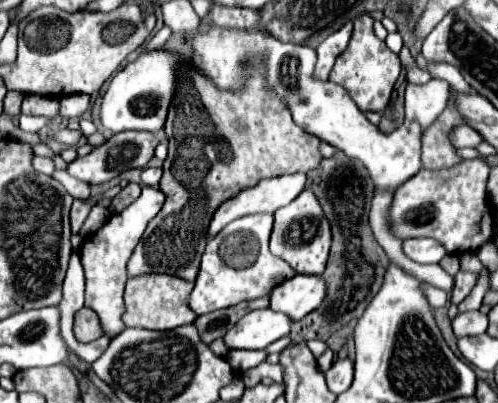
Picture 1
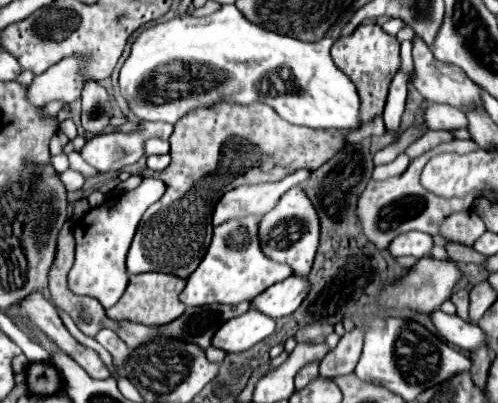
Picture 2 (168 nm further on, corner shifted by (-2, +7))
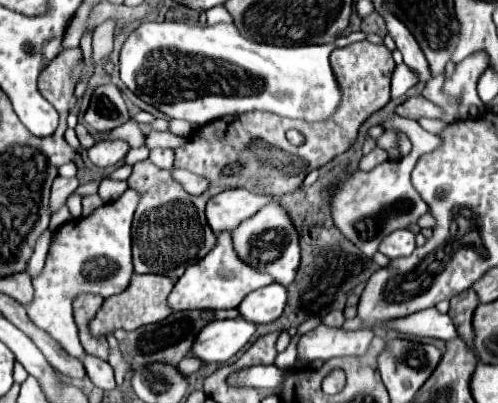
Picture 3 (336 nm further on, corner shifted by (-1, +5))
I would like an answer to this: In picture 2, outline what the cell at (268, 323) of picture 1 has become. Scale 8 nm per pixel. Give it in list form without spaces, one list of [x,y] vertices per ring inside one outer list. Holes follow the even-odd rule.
[[[246,311],[240,317],[226,321],[220,331],[216,331],[212,345],[228,351],[228,353],[242,353],[252,345],[264,341],[276,331],[276,321],[266,317],[260,311]]]

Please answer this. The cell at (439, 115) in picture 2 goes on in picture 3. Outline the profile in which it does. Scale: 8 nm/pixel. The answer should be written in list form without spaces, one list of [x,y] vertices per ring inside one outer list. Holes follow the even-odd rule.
[[[413,95],[407,101],[403,101],[401,105],[397,105],[397,115],[401,117],[409,117],[409,119],[421,119],[421,117],[429,117],[429,119],[439,119],[441,109],[437,105],[433,105],[431,101],[427,101],[421,95]]]

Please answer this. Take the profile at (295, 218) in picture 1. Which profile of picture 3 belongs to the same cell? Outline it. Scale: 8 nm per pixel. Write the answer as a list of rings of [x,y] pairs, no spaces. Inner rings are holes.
[[[279,203],[265,205],[259,213],[243,221],[237,229],[231,231],[231,241],[235,247],[235,253],[239,253],[239,259],[243,259],[247,265],[255,267],[257,271],[263,271],[273,277],[273,281],[281,285],[289,285],[295,279],[295,271],[299,267],[299,237],[297,231]]]

